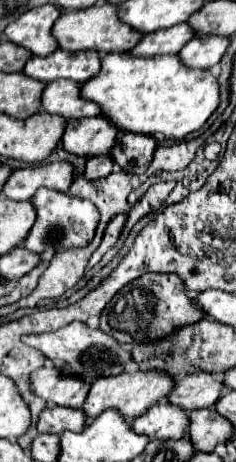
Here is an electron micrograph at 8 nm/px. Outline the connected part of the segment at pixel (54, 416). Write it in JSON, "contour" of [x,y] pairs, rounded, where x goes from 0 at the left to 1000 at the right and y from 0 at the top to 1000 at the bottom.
{"contour":[[[199,881],[174,898],[165,898],[165,916],[157,929],[165,937],[258,937],[258,933],[318,933],[335,937],[335,929],[352,929],[369,911],[369,898],[352,894],[352,885],[301,885],[301,881]]]}

